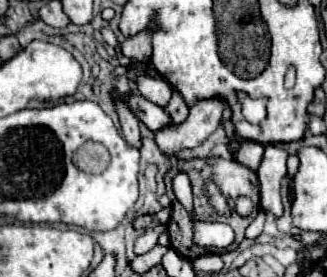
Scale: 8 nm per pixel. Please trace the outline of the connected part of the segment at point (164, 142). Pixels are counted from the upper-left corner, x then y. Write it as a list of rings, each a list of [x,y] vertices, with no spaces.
[[[220,99],[198,101],[194,107],[190,107],[188,119],[184,123],[154,131],[158,147],[166,155],[174,155],[176,151],[186,149],[190,145],[200,145],[210,137],[210,133],[218,129],[222,111],[224,103]]]

